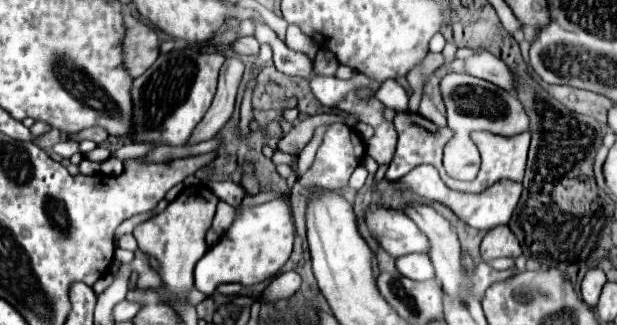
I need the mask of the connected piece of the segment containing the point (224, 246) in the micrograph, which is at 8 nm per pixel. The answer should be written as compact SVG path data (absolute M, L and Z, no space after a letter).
M270 200L252 208L236 208L236 220L224 232L218 244L214 244L196 264L194 286L210 296L218 284L238 282L252 286L274 276L288 260L294 244L294 220L282 200Z

